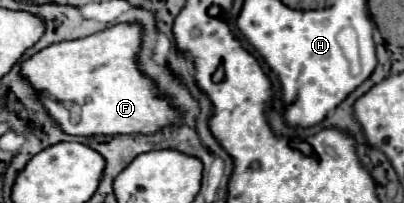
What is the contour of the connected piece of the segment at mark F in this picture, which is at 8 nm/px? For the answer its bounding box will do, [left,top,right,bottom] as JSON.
[19,24,179,134]

